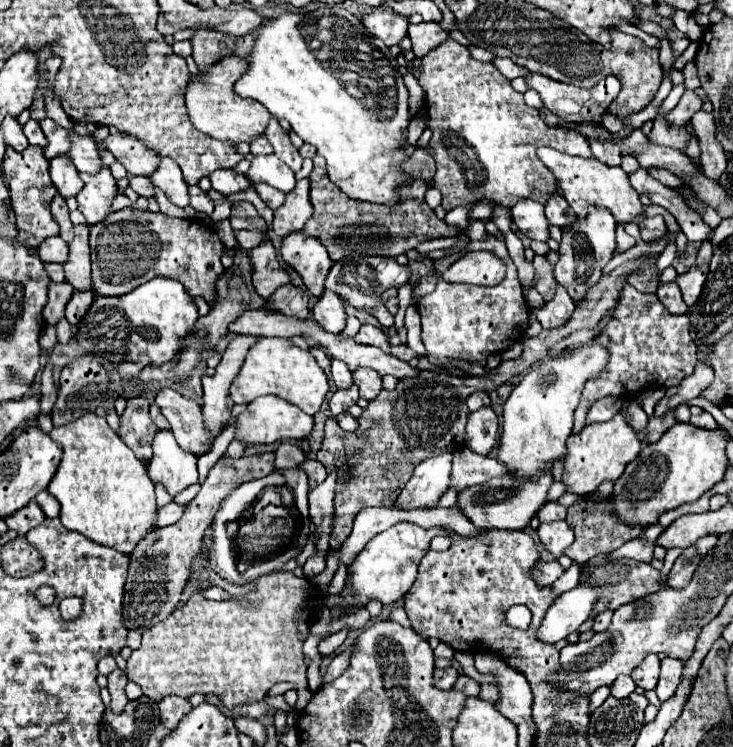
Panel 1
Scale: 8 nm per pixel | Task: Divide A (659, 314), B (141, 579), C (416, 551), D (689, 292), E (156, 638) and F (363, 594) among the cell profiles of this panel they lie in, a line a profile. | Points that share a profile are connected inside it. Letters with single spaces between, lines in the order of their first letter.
A
B
C F
D
E

